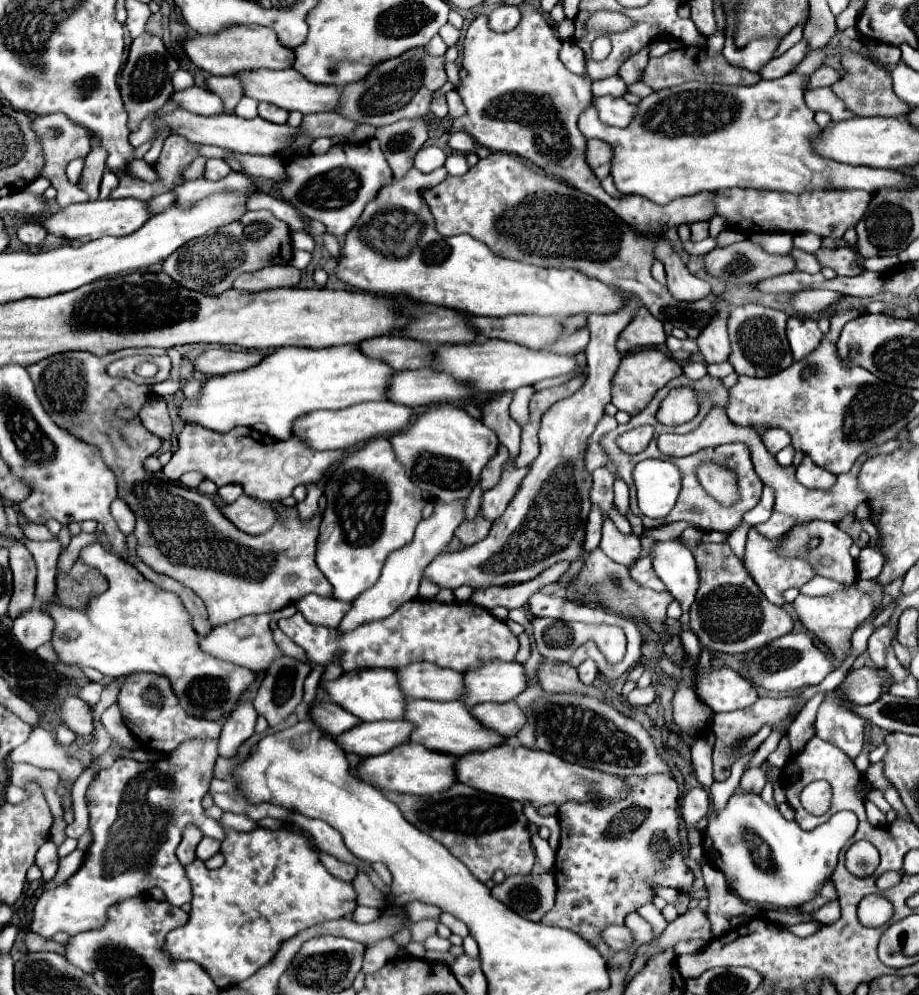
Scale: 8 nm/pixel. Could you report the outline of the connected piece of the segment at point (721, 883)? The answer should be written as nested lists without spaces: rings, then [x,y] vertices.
[[[710,865],[702,866],[702,874],[709,893],[708,919],[712,923],[714,937],[724,935],[730,929],[730,919],[738,915],[756,915],[756,909],[746,905],[742,899],[736,899],[726,883],[724,875]]]

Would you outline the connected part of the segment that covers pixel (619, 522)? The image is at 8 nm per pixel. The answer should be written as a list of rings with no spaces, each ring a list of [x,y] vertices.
[[[615,505],[614,507],[612,507],[612,509],[610,509],[610,511],[607,512],[607,515],[608,517],[610,517],[610,519],[613,521],[613,523],[616,525],[616,527],[620,532],[626,535],[632,533],[632,528],[630,523],[624,516],[618,513],[618,510],[616,509]]]

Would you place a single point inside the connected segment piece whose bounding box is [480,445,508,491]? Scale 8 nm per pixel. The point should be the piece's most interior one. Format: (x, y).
(490, 476)

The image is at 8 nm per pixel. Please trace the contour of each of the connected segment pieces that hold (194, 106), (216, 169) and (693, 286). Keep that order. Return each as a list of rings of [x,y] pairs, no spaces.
[[[188,87],[184,91],[174,91],[170,101],[178,107],[184,107],[196,115],[216,115],[222,113],[222,101],[204,87]]]
[[[208,159],[206,169],[204,169],[204,179],[208,181],[218,181],[222,177],[226,177],[232,169],[226,165],[224,159]]]
[[[660,237],[656,241],[654,247],[654,255],[656,259],[660,259],[666,267],[666,275],[668,275],[668,291],[672,293],[674,299],[678,301],[698,301],[710,295],[710,283],[698,279],[696,275],[692,275],[686,265],[680,261],[680,257],[672,251],[672,247]]]

